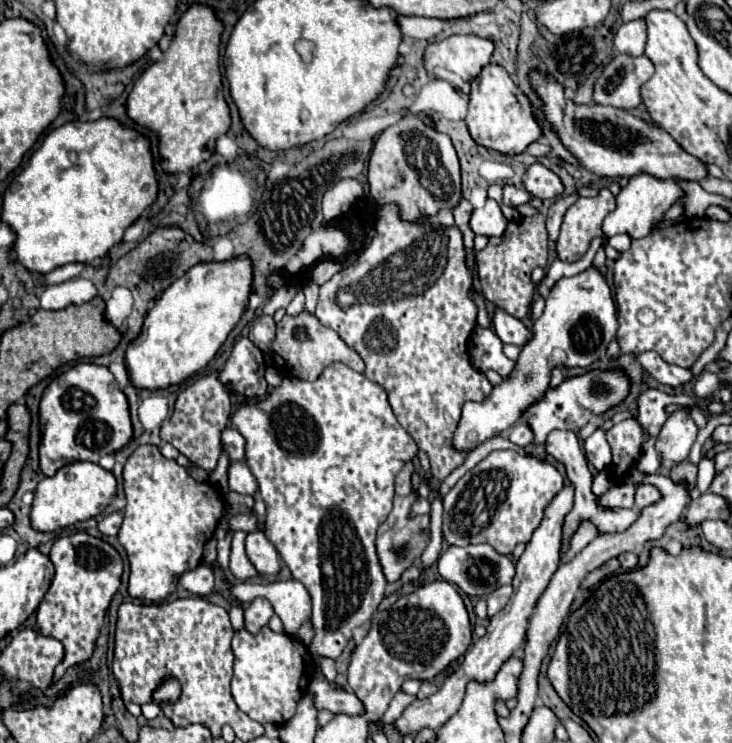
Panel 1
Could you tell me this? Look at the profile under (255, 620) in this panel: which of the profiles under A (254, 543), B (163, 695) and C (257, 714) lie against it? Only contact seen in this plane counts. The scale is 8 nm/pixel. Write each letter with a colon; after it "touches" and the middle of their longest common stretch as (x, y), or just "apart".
A: apart
B: apart
C: touches (251, 632)

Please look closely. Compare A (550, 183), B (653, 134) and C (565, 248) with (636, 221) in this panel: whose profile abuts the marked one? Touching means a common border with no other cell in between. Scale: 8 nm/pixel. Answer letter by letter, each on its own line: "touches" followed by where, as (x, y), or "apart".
A: apart
B: touches (652, 176)
C: touches (606, 216)

